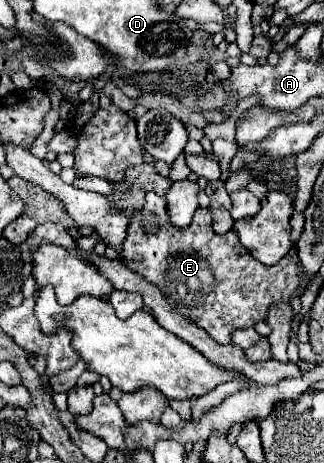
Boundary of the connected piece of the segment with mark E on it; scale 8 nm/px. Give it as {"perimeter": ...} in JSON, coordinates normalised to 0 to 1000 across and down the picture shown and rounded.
{"perimeter":[[[472,410],[448,419],[448,445],[404,471],[386,557],[454,609],[497,622],[552,678],[614,700],[670,743],[719,743],[719,713],[824,691],[843,657],[892,657],[904,639],[941,631],[941,587],[904,549],[873,553],[849,575],[781,562],[719,497],[688,510],[657,501],[645,449],[602,458],[602,488],[546,492],[522,479],[509,428]]]}

